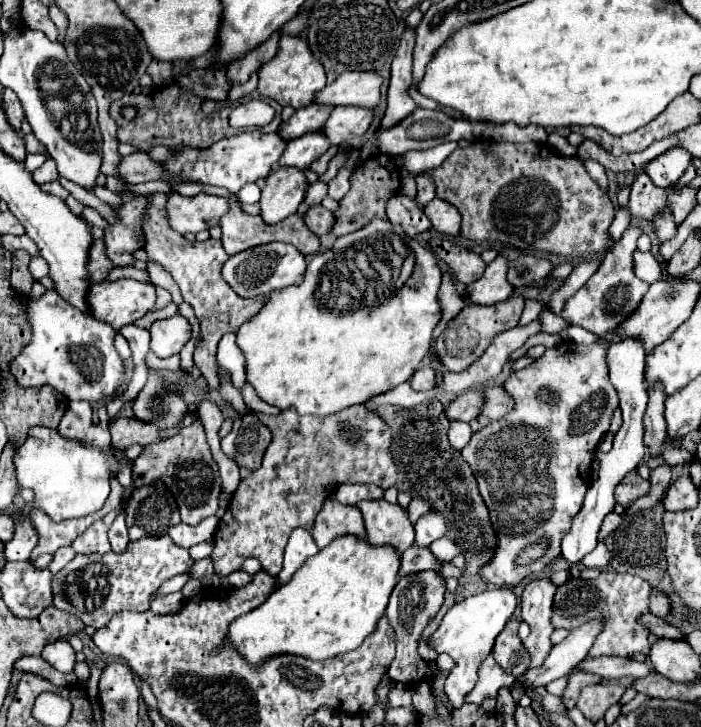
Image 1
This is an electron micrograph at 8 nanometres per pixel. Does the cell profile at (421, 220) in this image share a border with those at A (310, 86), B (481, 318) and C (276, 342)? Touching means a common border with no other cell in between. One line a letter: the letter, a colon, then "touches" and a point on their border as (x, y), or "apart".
A: apart
B: apart
C: touches (401, 228)

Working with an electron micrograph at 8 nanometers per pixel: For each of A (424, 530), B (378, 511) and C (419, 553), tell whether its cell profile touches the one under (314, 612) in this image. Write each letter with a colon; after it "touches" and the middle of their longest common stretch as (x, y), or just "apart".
A: apart
B: touches (381, 546)
C: touches (399, 565)

